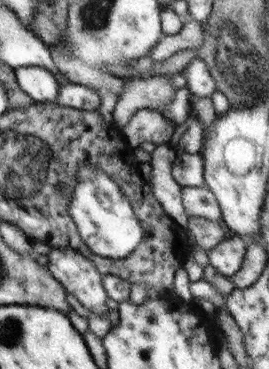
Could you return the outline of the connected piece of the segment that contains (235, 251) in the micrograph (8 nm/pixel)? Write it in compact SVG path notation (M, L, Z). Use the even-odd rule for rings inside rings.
M229 235L224 241L208 250L209 264L227 278L231 278L243 264L247 247L238 235Z

